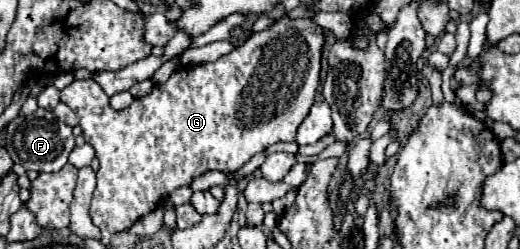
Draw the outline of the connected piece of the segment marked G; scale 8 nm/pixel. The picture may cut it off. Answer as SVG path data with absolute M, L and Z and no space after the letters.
M281 17L267 31L251 35L241 47L219 57L213 63L203 63L187 69L177 69L167 83L157 85L149 95L135 99L127 109L115 111L107 95L93 79L73 81L61 91L61 101L69 105L81 119L85 141L95 149L99 159L97 187L91 199L91 221L109 231L127 231L137 219L151 213L161 197L169 191L189 185L195 175L207 171L237 171L255 153L277 141L293 141L297 127L309 113L319 87L323 31L311 19Z

